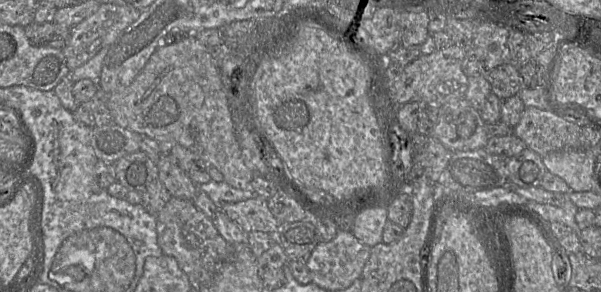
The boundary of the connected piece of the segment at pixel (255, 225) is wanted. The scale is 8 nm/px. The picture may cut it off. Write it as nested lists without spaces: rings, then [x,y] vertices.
[[[254,195],[250,199],[223,204],[222,210],[244,232],[276,233],[280,222],[271,213],[267,199]]]

